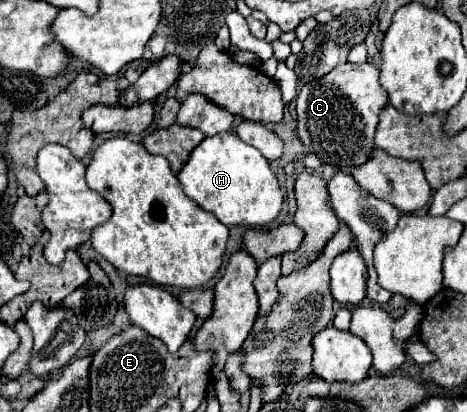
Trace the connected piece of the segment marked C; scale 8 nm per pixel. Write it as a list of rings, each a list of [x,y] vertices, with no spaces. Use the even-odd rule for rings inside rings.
[[[353,63],[339,65],[323,79],[305,83],[297,93],[297,135],[323,163],[349,171],[351,167],[365,163],[375,149],[373,135],[379,121],[377,113],[387,101],[387,93],[383,93],[383,87],[379,85],[379,69],[371,63],[359,67]],[[343,121],[345,125],[341,125]]]

